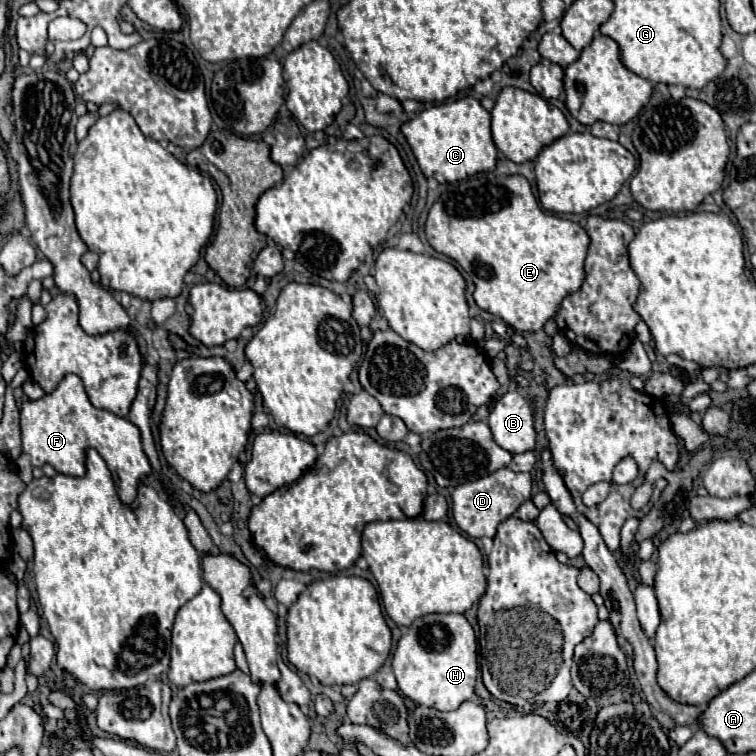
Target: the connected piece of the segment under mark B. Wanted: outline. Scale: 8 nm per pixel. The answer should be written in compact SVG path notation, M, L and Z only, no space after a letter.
M508 391L502 395L490 417L488 417L494 441L510 451L522 453L536 447L536 429L534 429L534 403L518 391Z

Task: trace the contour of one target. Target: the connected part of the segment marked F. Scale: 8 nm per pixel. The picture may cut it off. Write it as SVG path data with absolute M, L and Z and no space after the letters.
M66 375L50 395L38 401L26 401L20 409L20 425L22 455L16 459L16 469L24 483L32 481L32 467L42 467L46 463L62 475L82 477L84 473L70 471L86 471L86 451L96 449L112 471L120 501L124 505L130 505L136 499L138 487L152 473L152 467L140 443L138 427L134 427L134 423L130 423L128 419L96 409L90 403L80 377L76 375Z

